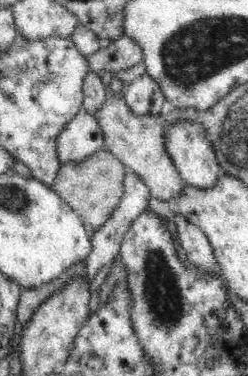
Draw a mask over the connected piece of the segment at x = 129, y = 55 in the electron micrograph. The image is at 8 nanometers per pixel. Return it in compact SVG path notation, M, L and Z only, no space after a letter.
M122 35L119 39L111 41L106 48L99 47L90 58L87 58L89 70L99 77L126 70L144 62L142 53L137 42L126 35Z

